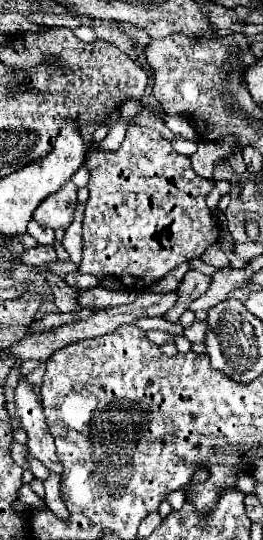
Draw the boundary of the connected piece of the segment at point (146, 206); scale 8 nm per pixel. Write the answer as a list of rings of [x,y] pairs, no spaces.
[[[132,125],[126,131],[126,139],[118,151],[94,149],[98,143],[90,141],[86,153],[86,167],[90,173],[88,191],[90,199],[84,209],[82,229],[84,229],[84,255],[78,267],[80,273],[90,273],[96,277],[116,277],[128,289],[150,287],[170,273],[180,263],[200,257],[208,245],[216,243],[220,229],[210,217],[206,207],[206,195],[210,193],[210,183],[214,179],[200,177],[190,163],[190,157],[180,155],[172,149],[172,143],[164,139],[152,127]]]

